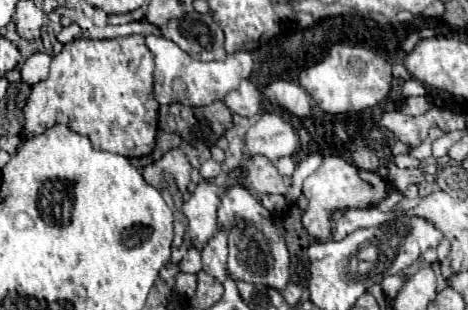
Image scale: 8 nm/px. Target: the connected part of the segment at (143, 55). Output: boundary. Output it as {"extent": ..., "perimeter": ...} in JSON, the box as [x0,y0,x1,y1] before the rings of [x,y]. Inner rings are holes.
{"extent":[23,34,159,158],"perimeter":[[[139,34],[113,38],[113,40],[87,40],[77,38],[63,46],[63,50],[53,58],[49,78],[35,84],[31,96],[23,108],[27,136],[45,132],[55,124],[69,124],[73,132],[87,136],[97,150],[115,152],[127,158],[139,158],[153,150],[157,134],[157,110],[159,104],[153,95],[154,57],[145,46],[145,38]]]}

